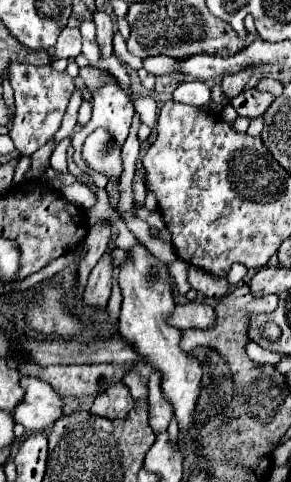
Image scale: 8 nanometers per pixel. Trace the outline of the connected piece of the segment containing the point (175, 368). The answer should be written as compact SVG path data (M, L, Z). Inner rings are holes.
M139 244L127 252L127 260L121 264L119 286L123 294L119 334L127 338L127 342L131 342L139 350L139 354L147 356L147 364L151 364L155 370L163 374L163 384L161 384L163 392L169 398L169 402L173 402L179 428L185 430L193 422L193 408L199 396L199 384L203 372L199 362L179 348L181 330L175 330L165 324L167 314L171 314L171 310L175 308L169 270L143 244Z

